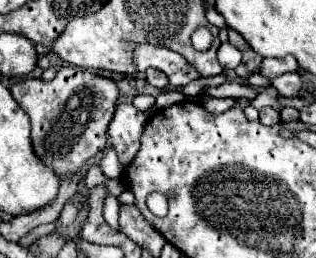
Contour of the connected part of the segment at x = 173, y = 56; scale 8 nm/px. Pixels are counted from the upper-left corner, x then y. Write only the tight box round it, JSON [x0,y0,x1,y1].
[133,45,199,89]

